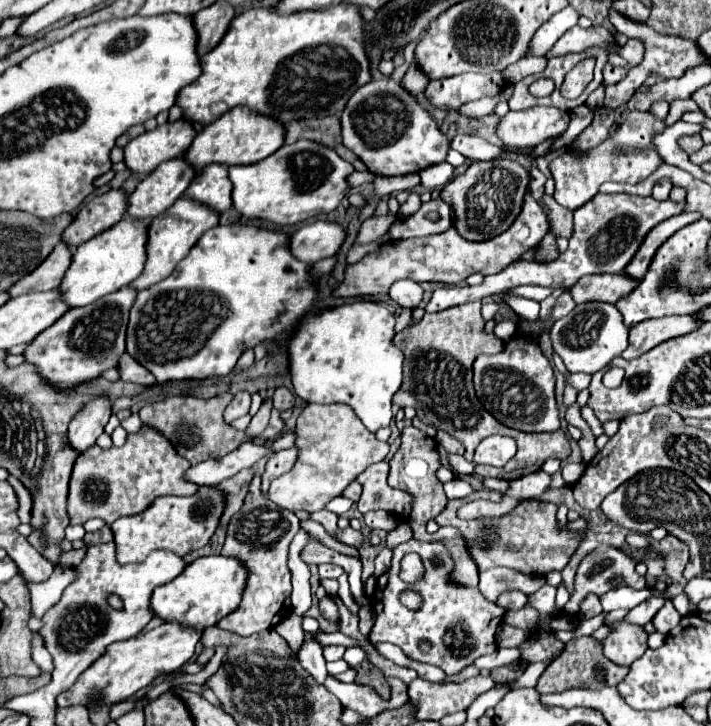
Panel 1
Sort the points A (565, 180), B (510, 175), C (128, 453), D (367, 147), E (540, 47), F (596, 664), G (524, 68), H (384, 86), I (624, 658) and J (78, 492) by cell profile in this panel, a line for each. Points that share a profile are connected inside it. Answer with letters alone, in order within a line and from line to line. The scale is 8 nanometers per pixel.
A
B
C J
D H
E
F
G
I

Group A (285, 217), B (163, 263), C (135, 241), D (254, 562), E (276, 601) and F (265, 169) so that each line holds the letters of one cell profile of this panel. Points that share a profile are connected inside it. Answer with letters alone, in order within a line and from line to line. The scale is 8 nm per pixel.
A F
B
C
D E

